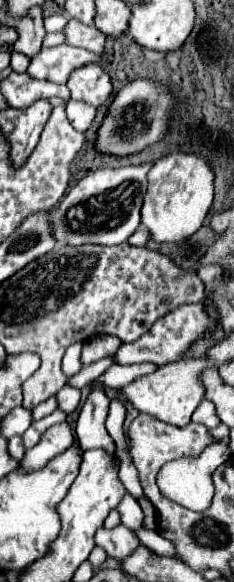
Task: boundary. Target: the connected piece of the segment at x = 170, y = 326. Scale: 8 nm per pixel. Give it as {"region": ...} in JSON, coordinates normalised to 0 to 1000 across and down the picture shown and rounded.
{"region":[[[872,517],[855,521],[803,521],[778,524],[726,538],[709,538],[701,545],[684,545],[650,565],[607,576],[590,586],[573,589],[521,589],[521,596],[496,603],[496,624],[513,627],[556,627],[556,624],[667,624],[667,627],[709,627],[752,620],[769,610],[786,610],[829,586],[846,586],[855,579],[880,576],[880,569],[906,562],[906,548],[880,538],[880,524]]]}

